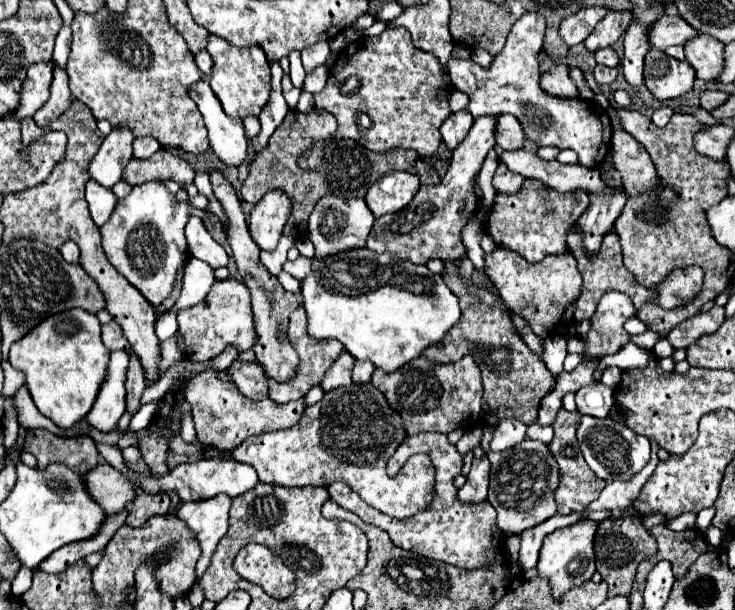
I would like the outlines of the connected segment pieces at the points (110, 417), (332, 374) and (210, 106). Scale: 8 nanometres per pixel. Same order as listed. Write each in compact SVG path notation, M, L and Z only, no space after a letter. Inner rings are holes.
M113 351L109 361L109 375L99 391L99 397L91 411L87 413L87 421L91 427L101 433L117 431L117 423L125 413L125 371L129 365L129 355L125 351Z
M343 351L339 355L339 359L331 365L331 369L325 373L325 377L321 381L321 389L331 391L331 389L337 389L337 387L351 385L353 363L355 363L355 359L351 355L347 355L347 351Z
M209 79L191 85L189 93L203 115L205 127L209 131L209 143L217 159L227 167L243 165L247 161L247 147L249 147L243 121L229 119L229 115L225 115L219 99L209 87Z

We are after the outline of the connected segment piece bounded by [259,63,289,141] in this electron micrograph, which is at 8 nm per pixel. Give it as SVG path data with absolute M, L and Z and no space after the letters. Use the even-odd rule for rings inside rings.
M279 63L271 65L271 73L273 73L273 91L271 91L271 99L269 103L263 107L261 115L259 115L259 123L261 123L261 131L259 131L259 139L267 141L271 137L271 133L281 125L281 121L285 119L289 107L283 99L283 91L281 91L281 75L283 69Z

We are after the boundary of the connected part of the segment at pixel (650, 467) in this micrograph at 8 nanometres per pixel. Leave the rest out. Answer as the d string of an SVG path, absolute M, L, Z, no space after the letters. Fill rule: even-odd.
M651 441L651 461L639 471L639 475L635 475L631 481L613 481L613 483L607 483L605 489L601 491L599 499L595 499L587 511L603 511L603 509L609 509L609 511L615 511L615 509L625 509L625 507L631 507L633 501L637 499L641 487L645 485L645 481L651 477L651 473L655 471L659 459L657 459L657 451L659 451L659 445L655 441Z

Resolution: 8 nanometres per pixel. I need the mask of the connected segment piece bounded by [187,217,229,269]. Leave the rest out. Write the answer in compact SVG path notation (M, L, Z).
M191 217L187 223L187 241L189 241L189 251L193 257L209 263L213 269L225 267L229 257L225 249L209 235L205 229L203 221L199 217Z

